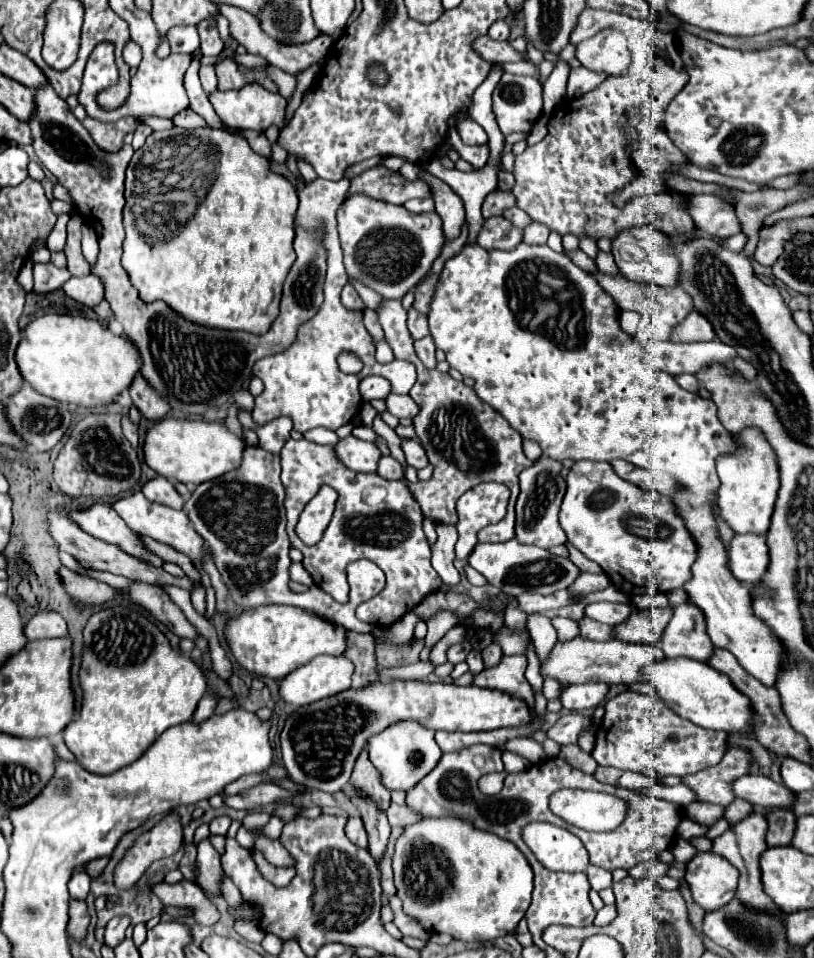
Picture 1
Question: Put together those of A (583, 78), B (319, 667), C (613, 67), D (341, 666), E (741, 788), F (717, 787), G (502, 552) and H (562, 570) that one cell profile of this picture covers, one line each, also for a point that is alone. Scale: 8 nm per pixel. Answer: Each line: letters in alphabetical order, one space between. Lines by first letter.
A
B D
C
E
F
G H

